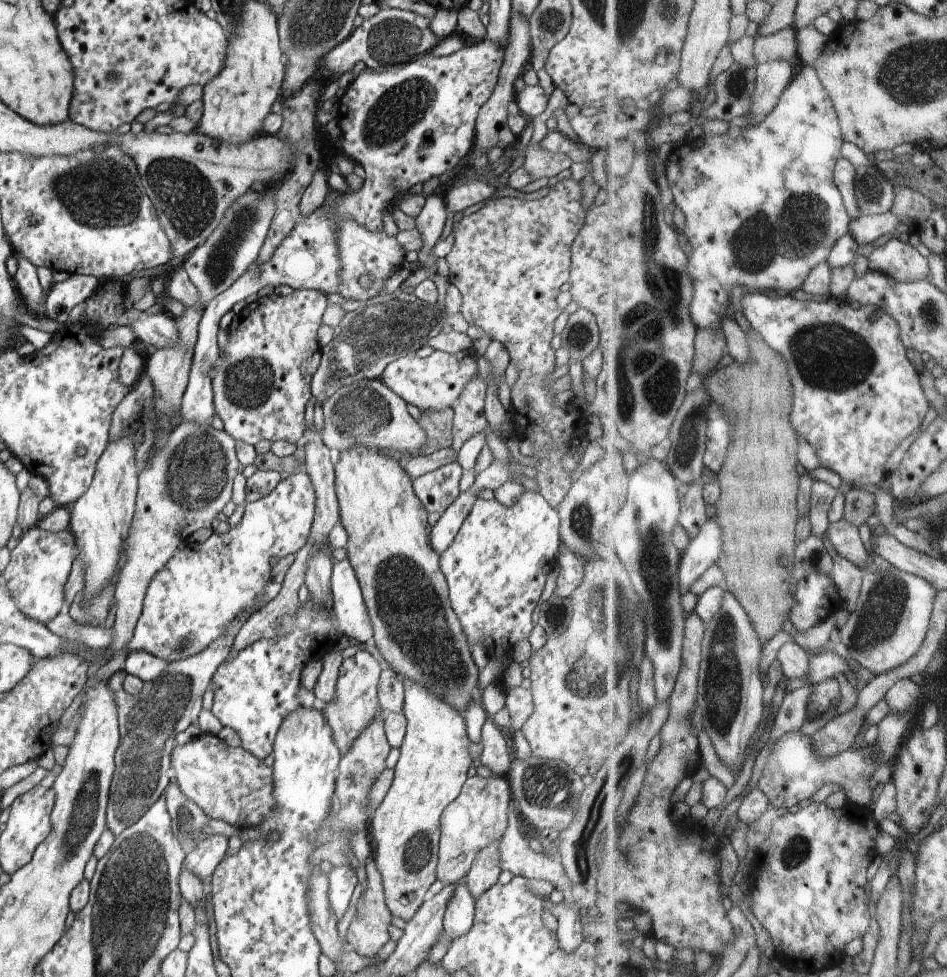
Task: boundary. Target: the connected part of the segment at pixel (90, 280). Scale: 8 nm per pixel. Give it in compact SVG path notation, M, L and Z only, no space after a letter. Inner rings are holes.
M74 274L63 282L53 283L45 299L45 316L66 323L70 311L92 297L100 280L93 276Z

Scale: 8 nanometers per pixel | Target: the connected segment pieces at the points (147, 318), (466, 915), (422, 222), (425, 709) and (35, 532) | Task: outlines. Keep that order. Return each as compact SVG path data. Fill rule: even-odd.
M168 312L154 314L154 316L140 314L140 318L133 320L130 325L138 341L152 344L157 349L170 348L180 340L175 319Z
M460 882L444 916L444 932L450 944L472 930L474 916L475 901L465 886L465 882Z
M433 193L425 196L425 206L415 218L415 226L423 242L416 255L417 260L423 266L431 266L437 262L437 258L430 254L430 250L440 240L446 228L447 209L444 197Z
M399 676L404 685L403 715L406 717L407 731L400 746L400 757L394 769L394 778L382 804L378 806L372 819L373 860L382 877L384 902L392 916L404 922L423 907L424 896L437 880L436 868L439 860L439 839L441 834L441 815L460 795L464 782L468 779L468 769L474 762L469 752L469 737L464 717L455 709L448 707L444 700L431 694L422 684L416 684Z
M32 526L19 539L11 550L11 559L2 572L3 577L20 612L46 625L56 618L66 602L64 587L76 556L76 538L69 528L62 532L46 532L40 526Z

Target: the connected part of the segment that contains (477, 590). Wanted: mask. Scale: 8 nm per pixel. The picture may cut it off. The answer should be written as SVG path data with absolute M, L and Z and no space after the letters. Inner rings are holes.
M525 490L524 494L518 498L518 502L514 506L504 506L498 500L482 500L477 497L476 502L472 506L470 513L466 516L460 531L456 534L454 541L439 554L439 568L446 580L449 589L449 598L452 609L458 616L464 635L467 636L470 647L476 644L483 644L484 649L488 650L489 658L492 657L508 657L511 655L510 648L522 640L528 640L533 630L532 613L536 610L536 606L540 600L548 574L555 568L557 556L562 548L561 539L559 538L560 518L555 506L548 504L546 500L538 492Z

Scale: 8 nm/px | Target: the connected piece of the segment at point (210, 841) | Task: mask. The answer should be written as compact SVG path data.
M210 835L196 845L188 845L189 853L183 861L184 870L192 872L200 882L210 879L226 854L228 839L222 835Z

